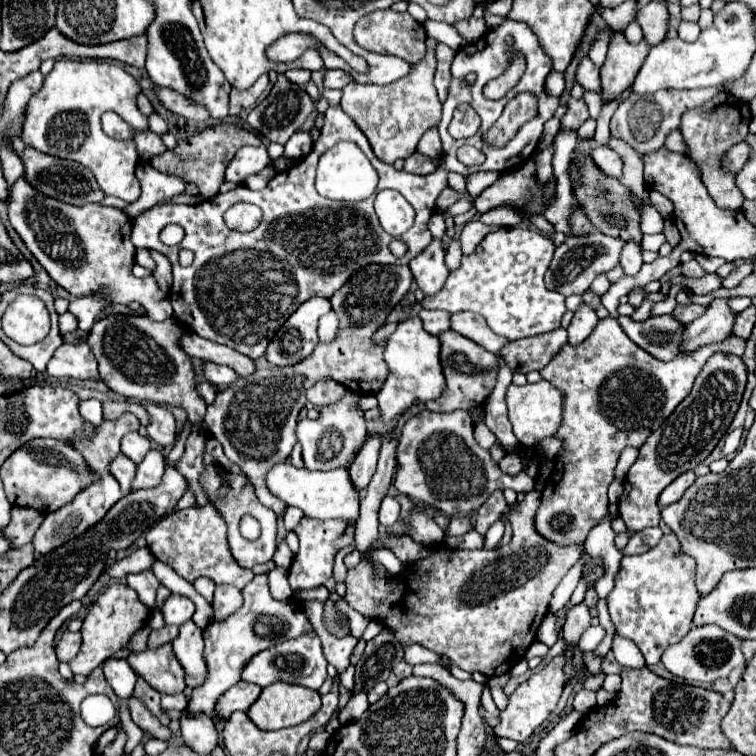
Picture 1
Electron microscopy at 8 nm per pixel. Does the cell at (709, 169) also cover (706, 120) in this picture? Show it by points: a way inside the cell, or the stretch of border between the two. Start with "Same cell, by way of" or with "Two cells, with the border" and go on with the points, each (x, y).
Same cell, by way of (711, 163)

